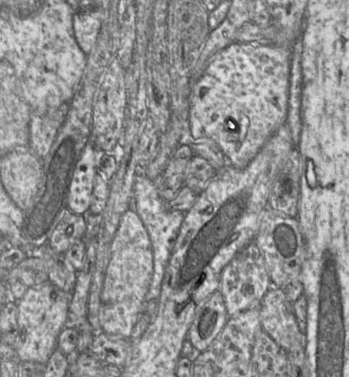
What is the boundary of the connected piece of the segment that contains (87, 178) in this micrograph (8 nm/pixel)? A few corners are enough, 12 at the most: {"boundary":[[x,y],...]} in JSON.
{"boundary":[[89,141],[75,167],[68,209],[89,212],[98,150]]}

